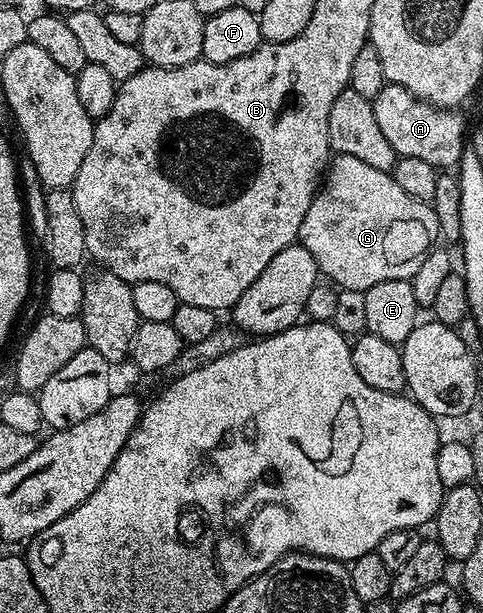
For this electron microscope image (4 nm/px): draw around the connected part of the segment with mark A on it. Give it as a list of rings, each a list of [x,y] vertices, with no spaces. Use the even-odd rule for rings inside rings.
[[[386,83],[383,91],[372,101],[379,130],[383,130],[398,157],[423,158],[423,162],[431,162],[431,166],[438,170],[458,167],[467,145],[467,128],[465,130],[465,120],[460,111],[428,104],[426,100],[412,96],[403,86],[390,83]]]

